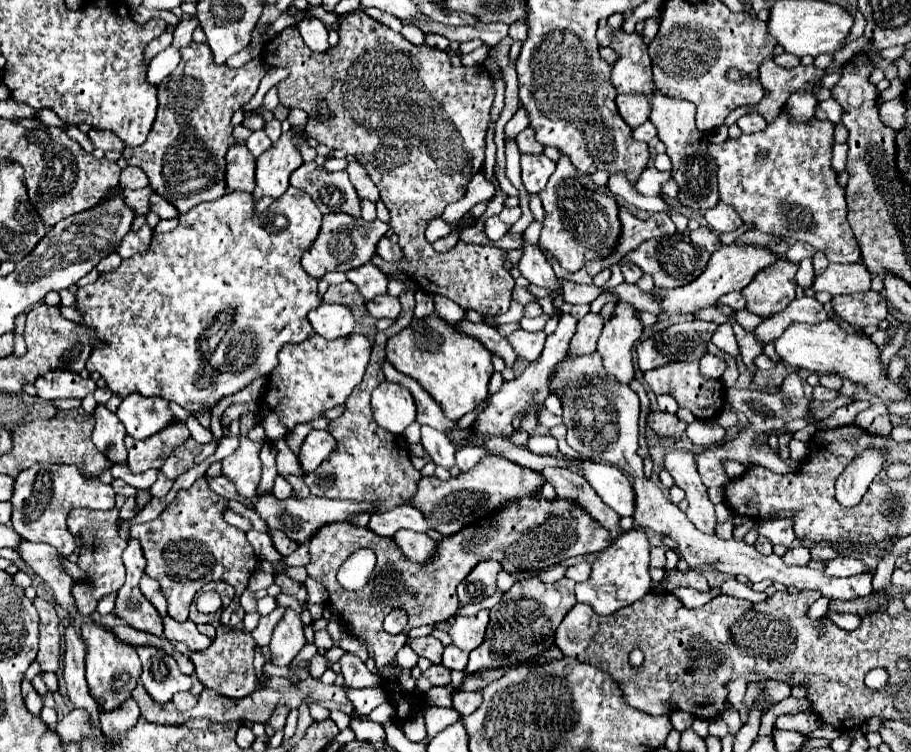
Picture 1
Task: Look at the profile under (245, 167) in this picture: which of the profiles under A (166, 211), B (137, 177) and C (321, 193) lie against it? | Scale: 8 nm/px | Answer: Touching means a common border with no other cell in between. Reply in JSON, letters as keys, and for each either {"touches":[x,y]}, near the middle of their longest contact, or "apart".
{"A":"apart","B":"apart","C":"apart"}

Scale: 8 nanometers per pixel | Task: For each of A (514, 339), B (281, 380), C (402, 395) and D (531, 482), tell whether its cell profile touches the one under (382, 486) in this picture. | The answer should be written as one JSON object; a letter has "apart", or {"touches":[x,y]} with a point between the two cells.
{"A":"apart","B":{"touches":[363,375]},"C":{"touches":[372,413]},"D":{"touches":[416,490]}}

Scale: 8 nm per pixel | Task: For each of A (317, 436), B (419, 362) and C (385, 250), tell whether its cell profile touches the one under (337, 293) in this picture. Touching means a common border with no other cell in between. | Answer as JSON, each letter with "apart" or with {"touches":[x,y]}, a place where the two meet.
{"A":"apart","B":"apart","C":"apart"}

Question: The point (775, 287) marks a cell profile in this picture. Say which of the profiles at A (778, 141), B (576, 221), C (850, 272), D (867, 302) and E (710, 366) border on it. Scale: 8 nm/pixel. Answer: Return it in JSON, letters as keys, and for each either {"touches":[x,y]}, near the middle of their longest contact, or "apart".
{"A":{"touches":[791,261]},"B":"apart","C":"apart","D":"apart","E":"apart"}

